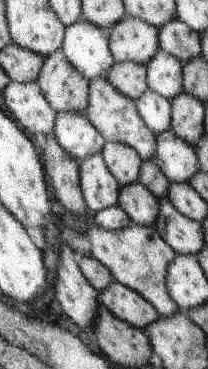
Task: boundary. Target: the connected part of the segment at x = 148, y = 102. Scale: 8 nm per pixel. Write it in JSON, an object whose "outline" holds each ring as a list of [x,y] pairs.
{"outline":[[[147,88],[134,101],[142,120],[156,136],[171,128],[170,100]]]}

